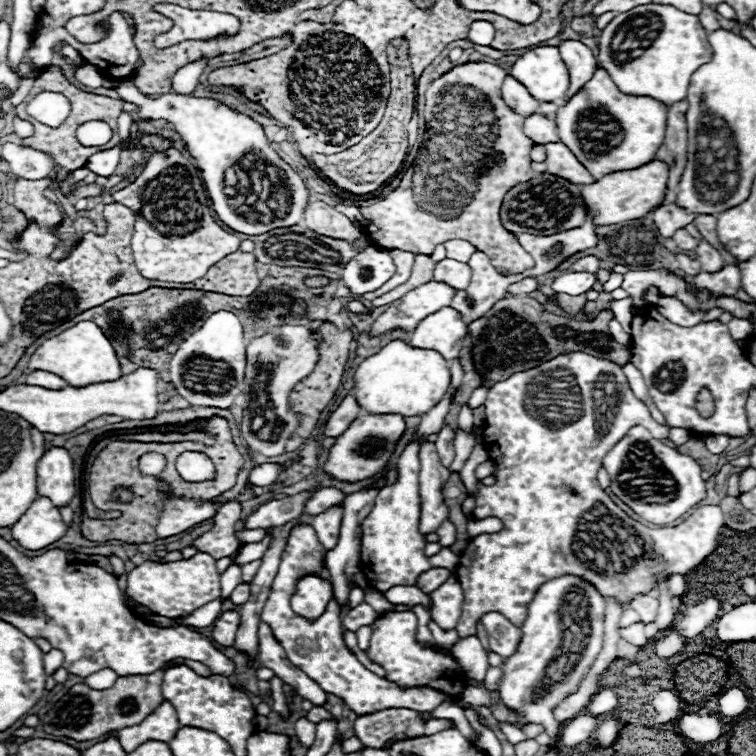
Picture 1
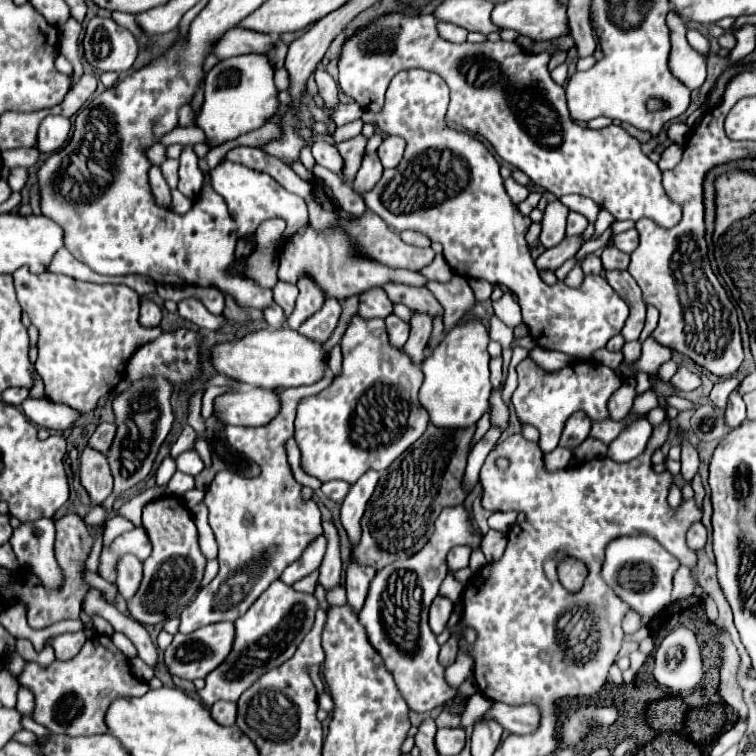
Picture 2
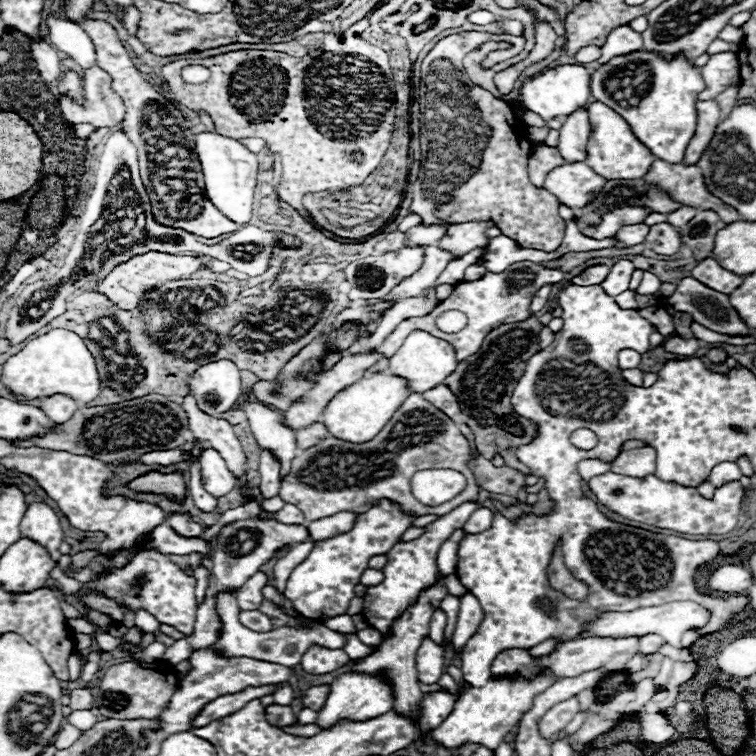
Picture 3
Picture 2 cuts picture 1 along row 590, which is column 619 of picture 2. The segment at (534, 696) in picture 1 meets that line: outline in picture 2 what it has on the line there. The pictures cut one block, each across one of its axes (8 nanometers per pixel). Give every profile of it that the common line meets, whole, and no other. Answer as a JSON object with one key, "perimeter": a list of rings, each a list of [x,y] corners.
{"perimeter":[[[636,534],[614,538],[606,546],[600,574],[604,582],[616,592],[616,596],[622,598],[632,610],[636,610],[640,616],[654,616],[672,602],[672,576],[678,566],[680,562],[666,548],[654,542],[654,538]]]}

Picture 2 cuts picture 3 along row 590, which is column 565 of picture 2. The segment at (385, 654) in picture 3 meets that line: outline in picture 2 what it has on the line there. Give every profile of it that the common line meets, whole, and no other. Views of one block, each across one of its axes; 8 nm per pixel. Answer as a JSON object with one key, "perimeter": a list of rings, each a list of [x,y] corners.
{"perimeter":[[[582,410],[574,412],[566,420],[566,426],[564,426],[564,432],[562,432],[562,438],[560,438],[560,446],[564,446],[564,448],[580,446],[588,438],[590,426],[592,426],[592,420],[588,418],[586,412],[582,412]]]}

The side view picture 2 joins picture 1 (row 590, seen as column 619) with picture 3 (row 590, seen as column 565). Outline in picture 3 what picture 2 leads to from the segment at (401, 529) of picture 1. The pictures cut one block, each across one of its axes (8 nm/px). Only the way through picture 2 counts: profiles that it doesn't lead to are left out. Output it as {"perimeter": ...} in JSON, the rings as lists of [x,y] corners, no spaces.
{"perimeter":[[[470,502],[470,504],[462,504],[458,506],[456,510],[452,510],[448,514],[438,518],[436,522],[432,522],[426,532],[412,540],[412,542],[398,542],[390,552],[388,552],[388,562],[386,566],[382,568],[384,572],[384,582],[378,584],[378,586],[370,586],[364,594],[364,608],[362,608],[362,616],[368,624],[372,624],[374,630],[378,630],[382,636],[386,636],[390,632],[390,626],[392,622],[408,608],[408,606],[414,606],[420,592],[426,590],[426,588],[432,588],[438,578],[440,578],[440,572],[438,572],[438,566],[436,566],[436,552],[440,548],[440,544],[450,538],[450,535],[456,528],[464,526],[466,520],[472,516],[472,512],[476,510],[476,502]]]}

